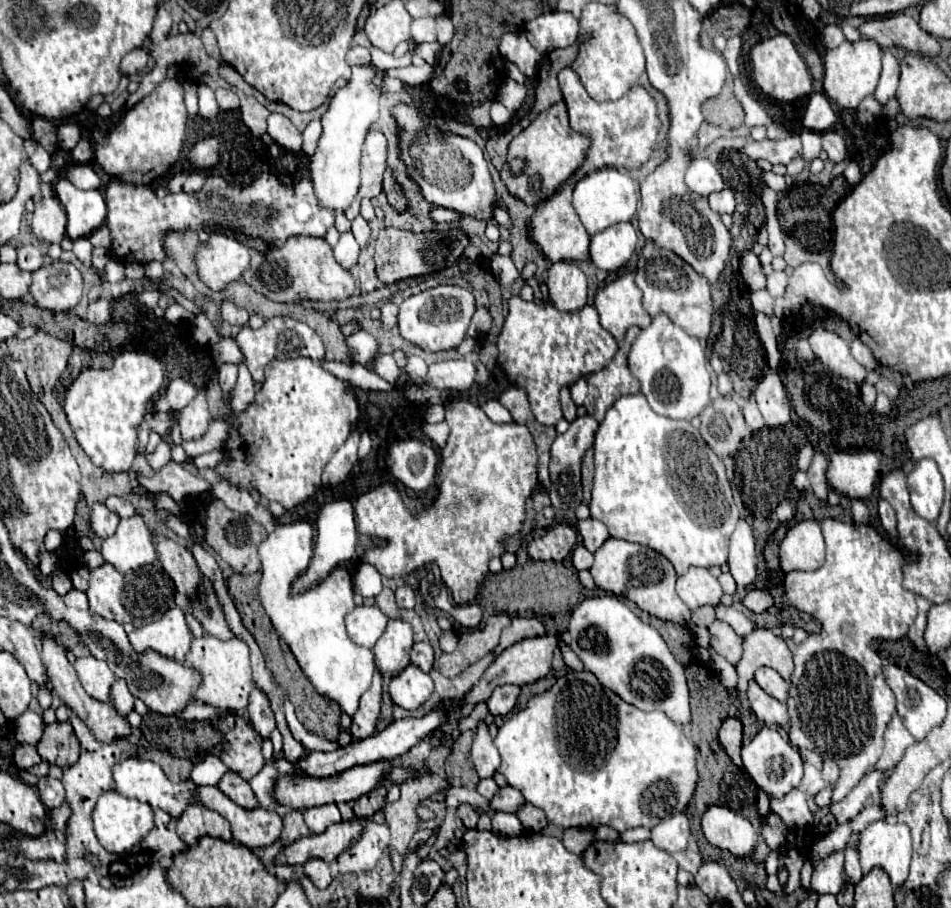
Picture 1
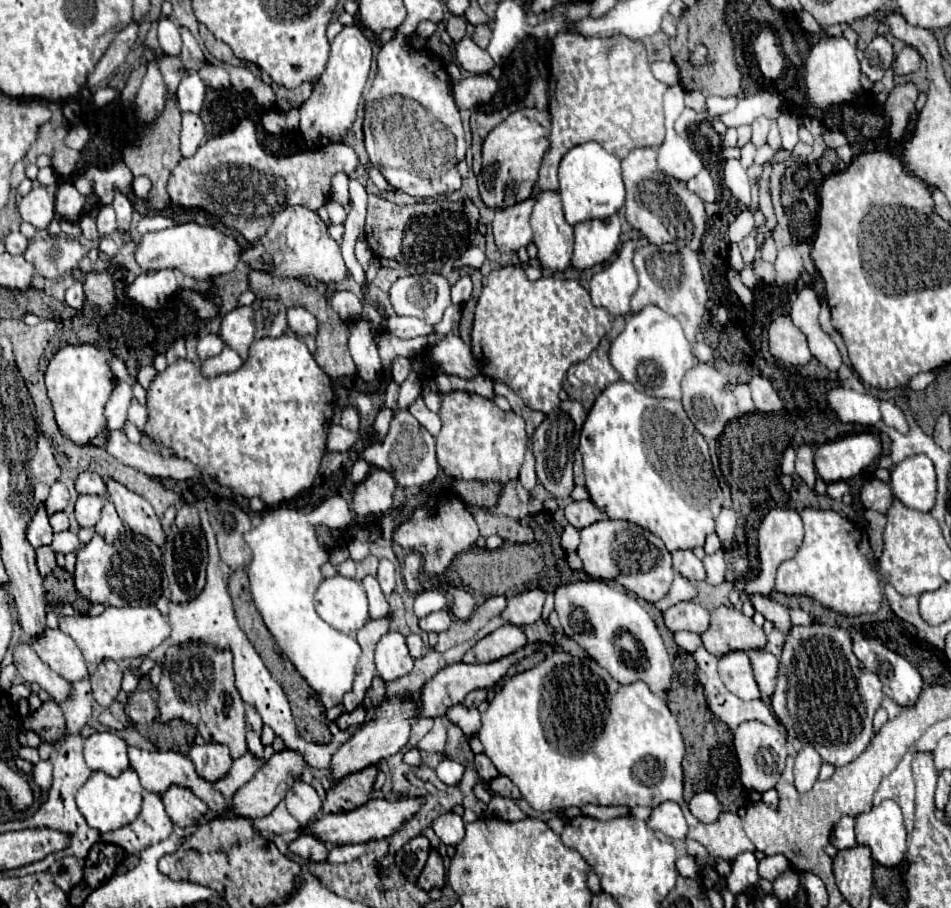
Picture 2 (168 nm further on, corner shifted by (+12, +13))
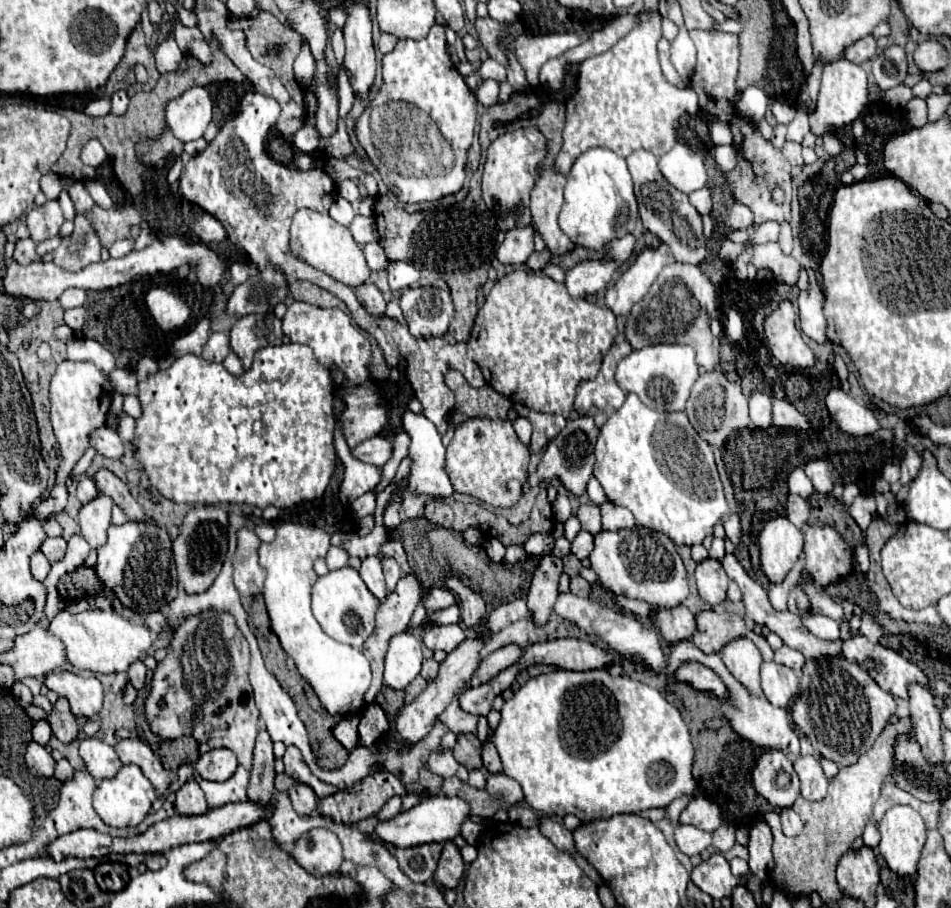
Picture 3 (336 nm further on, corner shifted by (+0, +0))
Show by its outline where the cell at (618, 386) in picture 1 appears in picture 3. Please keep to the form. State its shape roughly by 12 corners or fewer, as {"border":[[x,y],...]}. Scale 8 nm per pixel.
{"border":[[630,343],[610,347],[598,375],[578,387],[574,409],[602,427],[626,399],[614,371]]}

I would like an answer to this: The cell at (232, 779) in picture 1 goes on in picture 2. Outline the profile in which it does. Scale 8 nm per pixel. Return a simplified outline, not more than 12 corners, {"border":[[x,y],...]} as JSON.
{"border":[[224,744],[192,746],[190,760],[208,782],[222,780],[232,758]]}

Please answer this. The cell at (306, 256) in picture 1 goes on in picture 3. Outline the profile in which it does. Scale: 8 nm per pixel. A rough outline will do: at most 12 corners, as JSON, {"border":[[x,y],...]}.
{"border":[[298,209],[290,245],[316,269],[358,287],[370,277],[350,229]]}

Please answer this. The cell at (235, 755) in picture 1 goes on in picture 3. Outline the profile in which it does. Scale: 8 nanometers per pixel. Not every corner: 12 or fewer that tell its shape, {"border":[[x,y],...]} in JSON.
{"border":[[224,611],[190,615],[154,669],[162,739],[252,767],[250,651]]}

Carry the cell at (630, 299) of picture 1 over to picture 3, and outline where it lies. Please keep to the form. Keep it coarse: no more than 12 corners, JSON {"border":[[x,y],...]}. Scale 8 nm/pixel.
{"border":[[668,245],[644,249],[606,291],[614,315],[628,315],[646,297],[664,265]]}

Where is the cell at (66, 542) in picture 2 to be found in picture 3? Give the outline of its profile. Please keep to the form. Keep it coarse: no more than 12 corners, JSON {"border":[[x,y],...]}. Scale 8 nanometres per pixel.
{"border":[[46,537],[40,549],[48,561],[66,553],[64,537]]}

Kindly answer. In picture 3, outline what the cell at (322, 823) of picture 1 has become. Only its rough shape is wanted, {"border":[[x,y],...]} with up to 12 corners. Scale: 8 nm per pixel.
{"border":[[296,783],[288,789],[298,815],[316,811],[314,791]]}

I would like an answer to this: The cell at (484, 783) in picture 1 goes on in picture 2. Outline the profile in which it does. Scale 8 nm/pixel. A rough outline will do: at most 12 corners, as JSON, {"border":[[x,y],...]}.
{"border":[[444,758],[436,774],[444,784],[458,786],[464,776],[460,762]]}

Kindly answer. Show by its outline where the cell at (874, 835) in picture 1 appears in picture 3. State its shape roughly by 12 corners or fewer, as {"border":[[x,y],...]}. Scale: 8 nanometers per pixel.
{"border":[[910,805],[886,811],[878,851],[898,875],[914,875],[926,825]]}

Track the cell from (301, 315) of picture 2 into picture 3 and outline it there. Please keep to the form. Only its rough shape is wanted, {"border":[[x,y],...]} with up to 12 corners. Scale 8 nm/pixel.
{"border":[[292,301],[282,331],[344,375],[334,385],[350,449],[390,411],[368,335],[338,307]]}

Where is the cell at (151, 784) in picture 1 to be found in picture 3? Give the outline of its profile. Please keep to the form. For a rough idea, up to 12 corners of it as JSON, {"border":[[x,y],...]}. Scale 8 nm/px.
{"border":[[94,737],[80,741],[80,757],[96,781],[122,767],[116,751]]}

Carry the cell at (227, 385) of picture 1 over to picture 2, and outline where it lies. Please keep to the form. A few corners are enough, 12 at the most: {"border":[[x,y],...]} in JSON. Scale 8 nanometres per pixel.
{"border":[[216,334],[198,338],[198,356],[218,356],[224,342]]}

